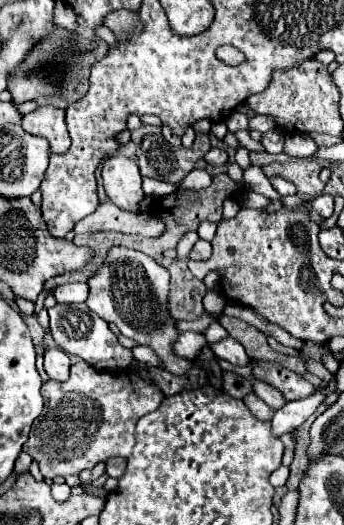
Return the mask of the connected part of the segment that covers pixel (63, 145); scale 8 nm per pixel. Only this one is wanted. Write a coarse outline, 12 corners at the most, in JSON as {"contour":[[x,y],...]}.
{"contour":[[43,105],[23,117],[29,135],[49,141],[51,153],[69,149],[65,111]]}

